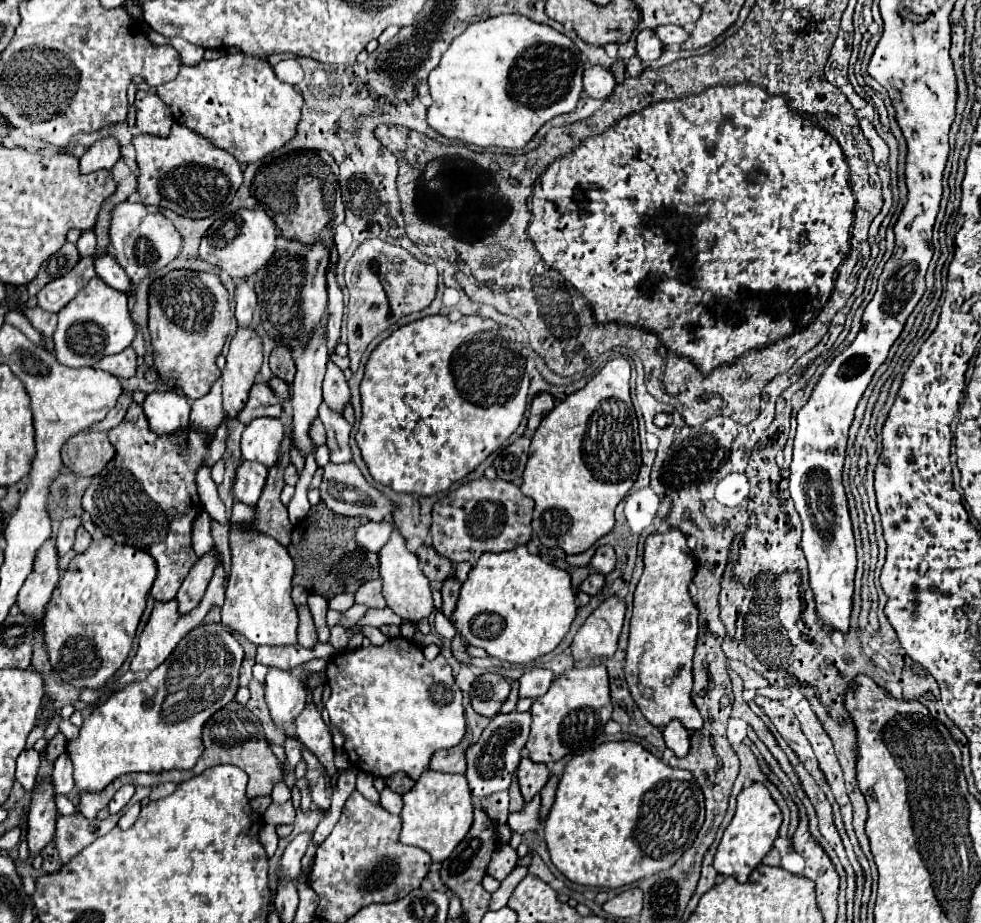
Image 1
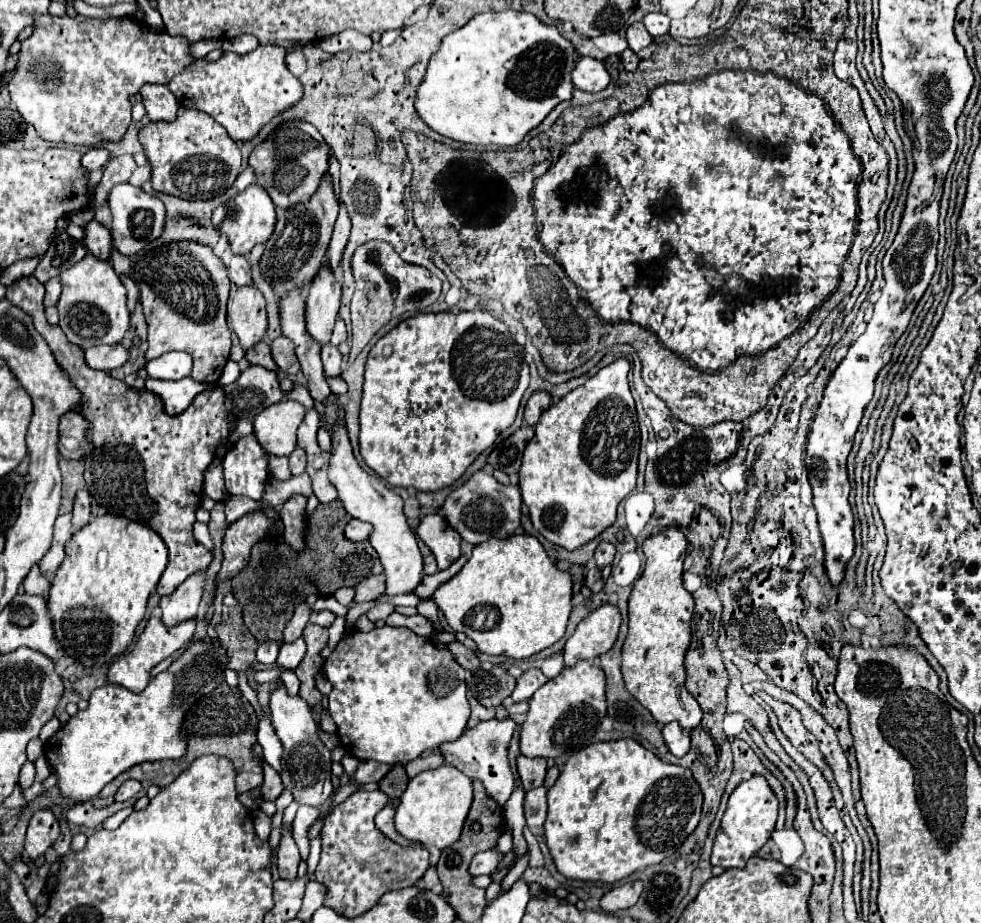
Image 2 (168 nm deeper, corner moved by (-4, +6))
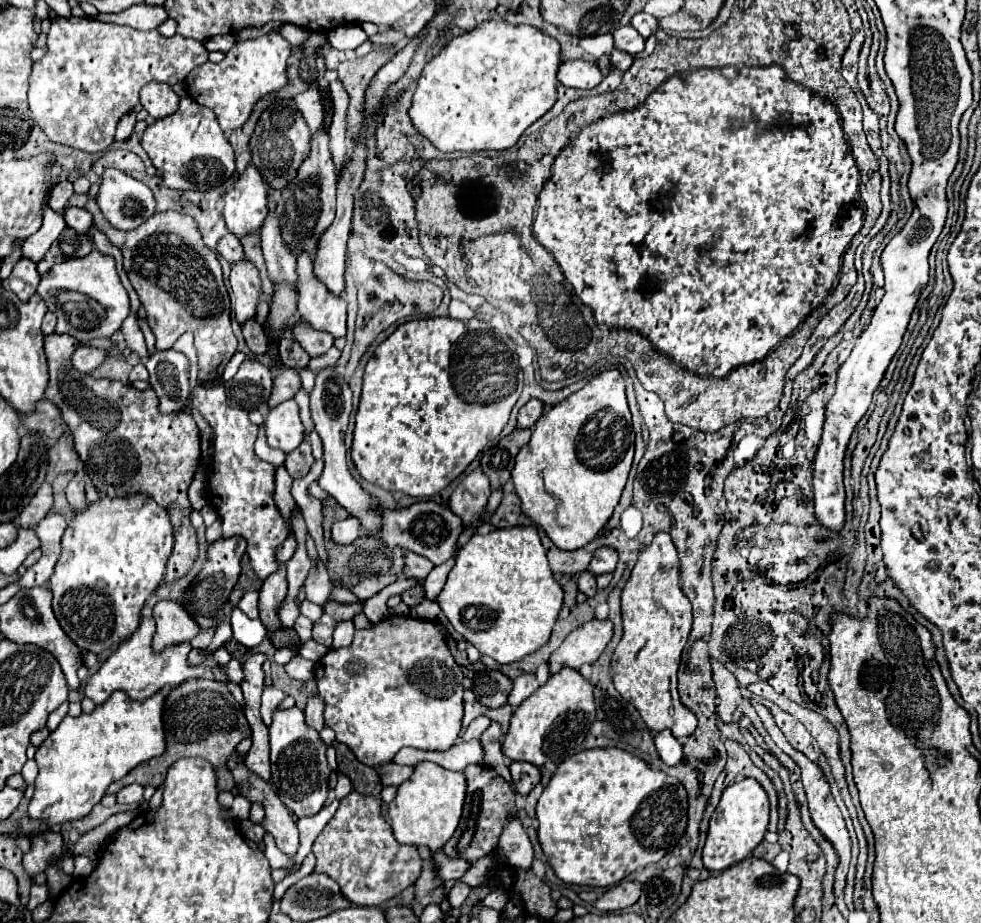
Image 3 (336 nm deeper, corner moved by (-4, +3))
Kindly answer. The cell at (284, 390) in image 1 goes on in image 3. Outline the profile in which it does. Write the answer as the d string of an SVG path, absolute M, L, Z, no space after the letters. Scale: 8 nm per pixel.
M249 320L243 326L243 336L245 336L245 342L253 354L261 356L267 352L267 336L265 336L265 330L259 326L257 320Z

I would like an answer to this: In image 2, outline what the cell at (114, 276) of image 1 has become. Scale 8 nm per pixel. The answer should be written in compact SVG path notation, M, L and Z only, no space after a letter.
M93 219L87 225L83 225L83 231L85 231L85 237L83 237L85 247L95 257L107 261L109 253L111 253L111 233L109 233L109 229Z

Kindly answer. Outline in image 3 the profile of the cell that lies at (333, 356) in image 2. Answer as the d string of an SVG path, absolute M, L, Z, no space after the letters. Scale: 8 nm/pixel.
M299 322L293 330L293 338L303 346L303 350L311 356L323 356L329 352L329 348L333 346L333 338L327 336L327 332L317 332L313 330L307 322Z

